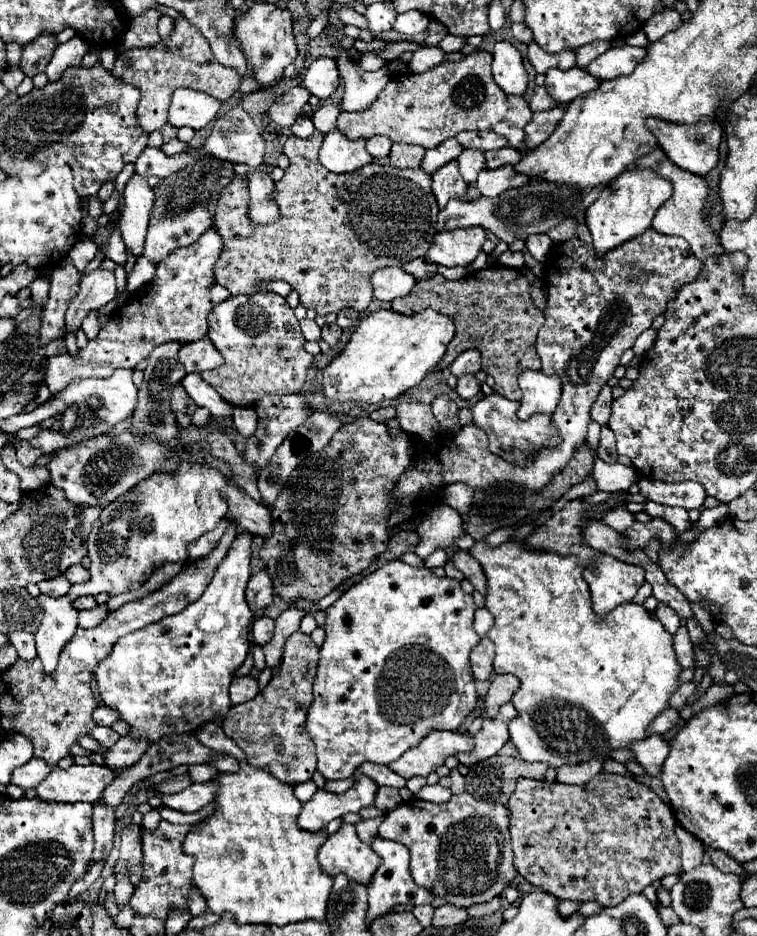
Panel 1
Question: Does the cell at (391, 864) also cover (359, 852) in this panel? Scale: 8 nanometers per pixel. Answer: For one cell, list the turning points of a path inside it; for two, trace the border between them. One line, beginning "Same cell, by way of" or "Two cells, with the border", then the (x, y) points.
Two cells, with the border (367, 884), (372, 880), (372, 875), (376, 872), (376, 869), (381, 865), (381, 857), (370, 845)

